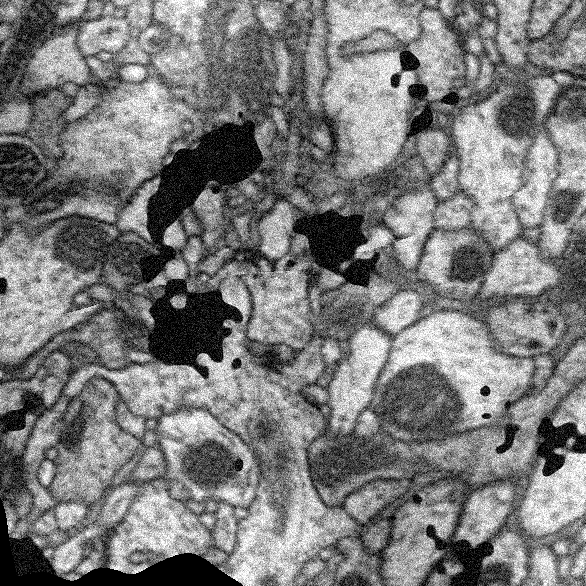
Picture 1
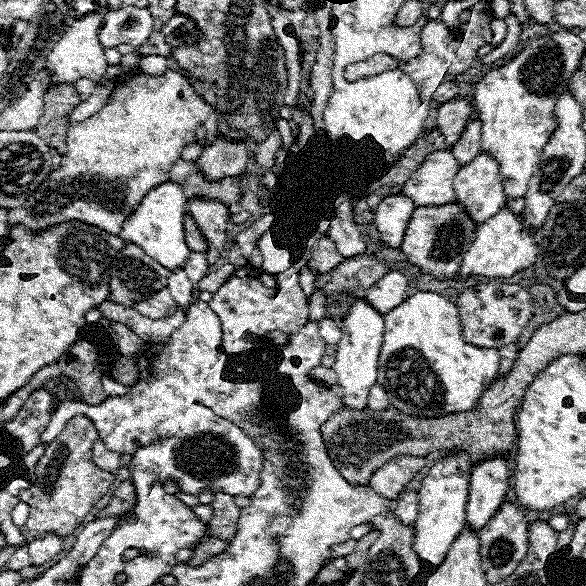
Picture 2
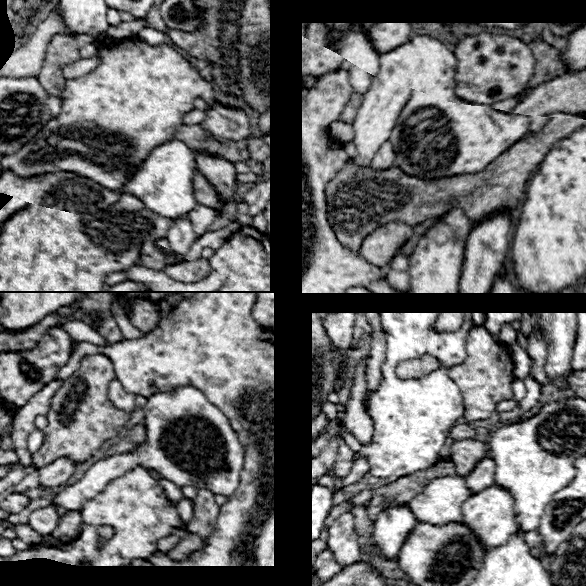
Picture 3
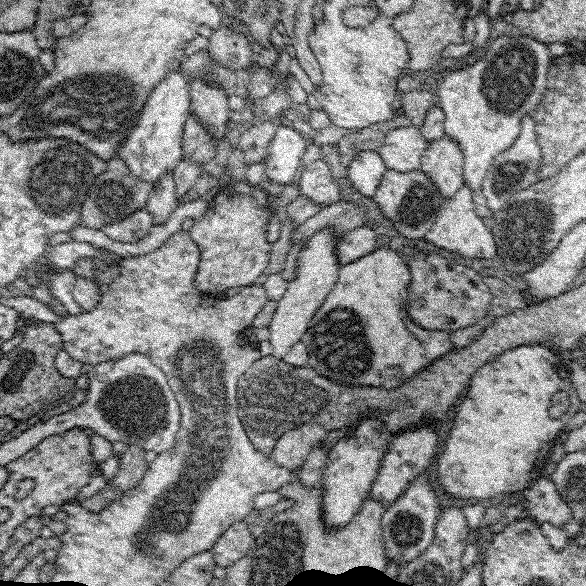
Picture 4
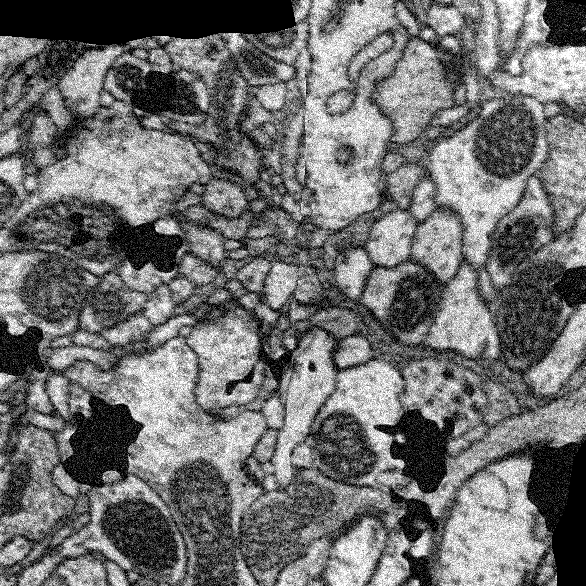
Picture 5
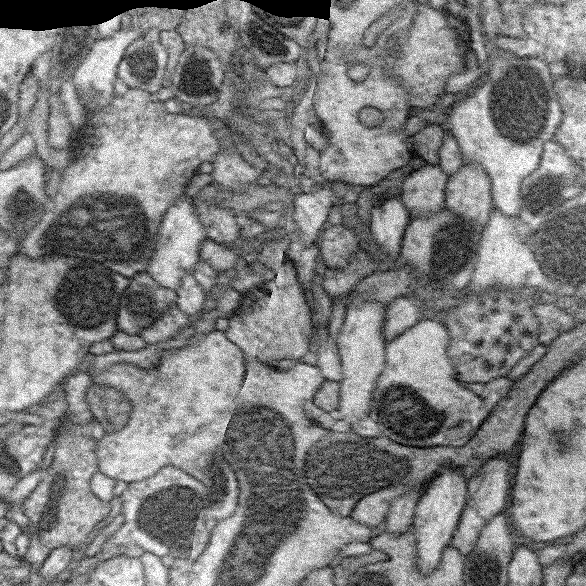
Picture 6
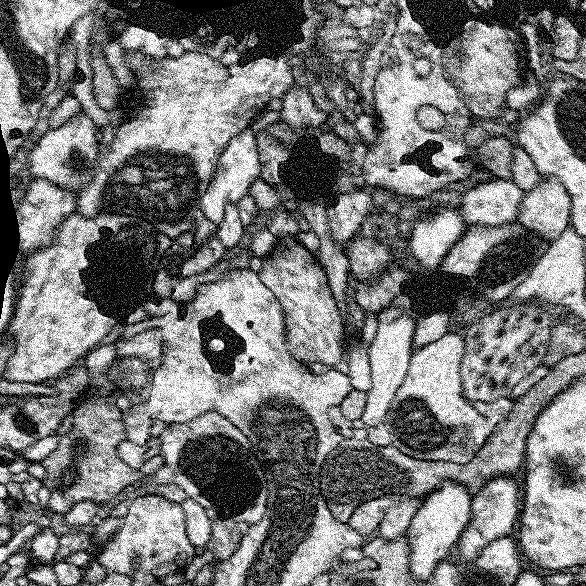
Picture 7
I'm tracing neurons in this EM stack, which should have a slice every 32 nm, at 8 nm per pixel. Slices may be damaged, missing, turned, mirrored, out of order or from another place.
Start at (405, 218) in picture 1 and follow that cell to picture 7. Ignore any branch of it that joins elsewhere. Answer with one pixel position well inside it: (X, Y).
(493, 204)

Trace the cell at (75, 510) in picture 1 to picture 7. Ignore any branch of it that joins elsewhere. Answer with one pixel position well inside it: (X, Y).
(83, 511)

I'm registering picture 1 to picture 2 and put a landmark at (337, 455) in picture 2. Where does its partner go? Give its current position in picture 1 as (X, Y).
(318, 475)

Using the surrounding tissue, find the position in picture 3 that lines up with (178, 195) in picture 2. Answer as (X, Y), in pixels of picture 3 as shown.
(184, 154)

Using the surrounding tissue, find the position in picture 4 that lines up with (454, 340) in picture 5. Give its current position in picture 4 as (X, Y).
(455, 239)

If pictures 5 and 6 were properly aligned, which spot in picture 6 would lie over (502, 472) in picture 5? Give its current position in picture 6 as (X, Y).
(565, 389)

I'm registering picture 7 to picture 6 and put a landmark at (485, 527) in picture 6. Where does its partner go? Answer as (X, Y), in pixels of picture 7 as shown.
(488, 549)

